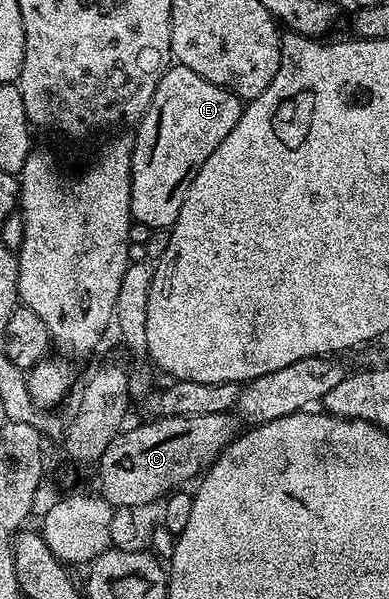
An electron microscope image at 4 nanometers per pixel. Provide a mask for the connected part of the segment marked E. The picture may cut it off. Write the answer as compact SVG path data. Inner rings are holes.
M175 63L165 71L165 75L157 83L153 91L153 99L145 111L133 133L131 151L131 216L147 228L147 231L170 229L181 211L181 203L185 203L185 195L189 191L189 183L201 171L201 163L213 155L213 151L233 131L233 127L241 119L244 102L236 93L230 93L224 85L209 83L197 71Z

